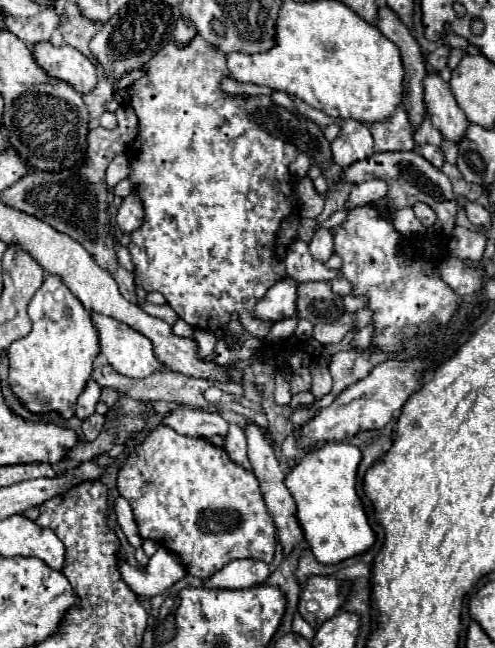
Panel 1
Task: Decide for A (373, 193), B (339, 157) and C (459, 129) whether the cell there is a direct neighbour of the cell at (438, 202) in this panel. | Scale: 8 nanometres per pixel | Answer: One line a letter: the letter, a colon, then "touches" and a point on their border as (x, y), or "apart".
A: touches (378, 179)
B: touches (360, 160)
C: apart

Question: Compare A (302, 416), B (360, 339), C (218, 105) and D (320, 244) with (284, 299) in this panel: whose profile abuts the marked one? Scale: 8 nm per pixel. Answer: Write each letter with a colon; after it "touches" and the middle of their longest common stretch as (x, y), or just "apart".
A: apart
B: apart
C: touches (263, 297)
D: apart

